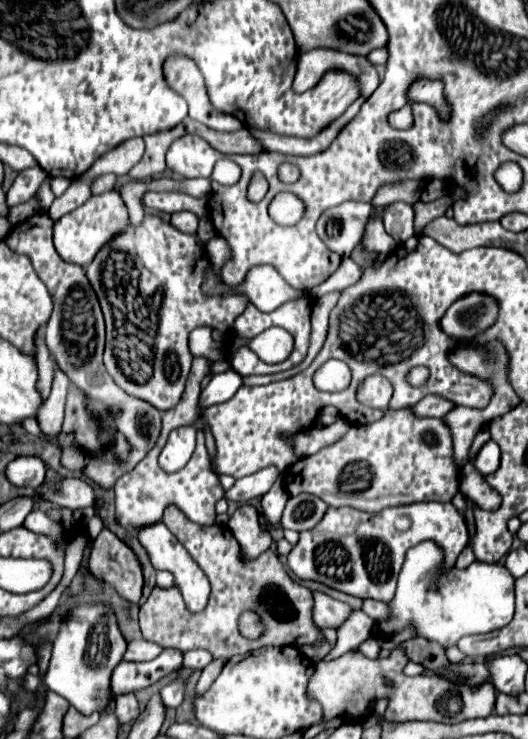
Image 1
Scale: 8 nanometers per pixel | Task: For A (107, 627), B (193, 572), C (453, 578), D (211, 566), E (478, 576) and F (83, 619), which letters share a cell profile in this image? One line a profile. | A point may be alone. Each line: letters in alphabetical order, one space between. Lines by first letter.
A F
B
C E
D

